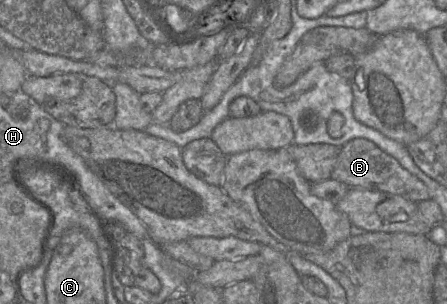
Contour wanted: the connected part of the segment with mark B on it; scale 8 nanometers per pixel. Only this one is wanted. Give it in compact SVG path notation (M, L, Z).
M364 138L350 140L340 148L331 178L343 182L349 188L377 189L403 196L415 203L431 198L427 186L419 178L405 169L394 157Z

